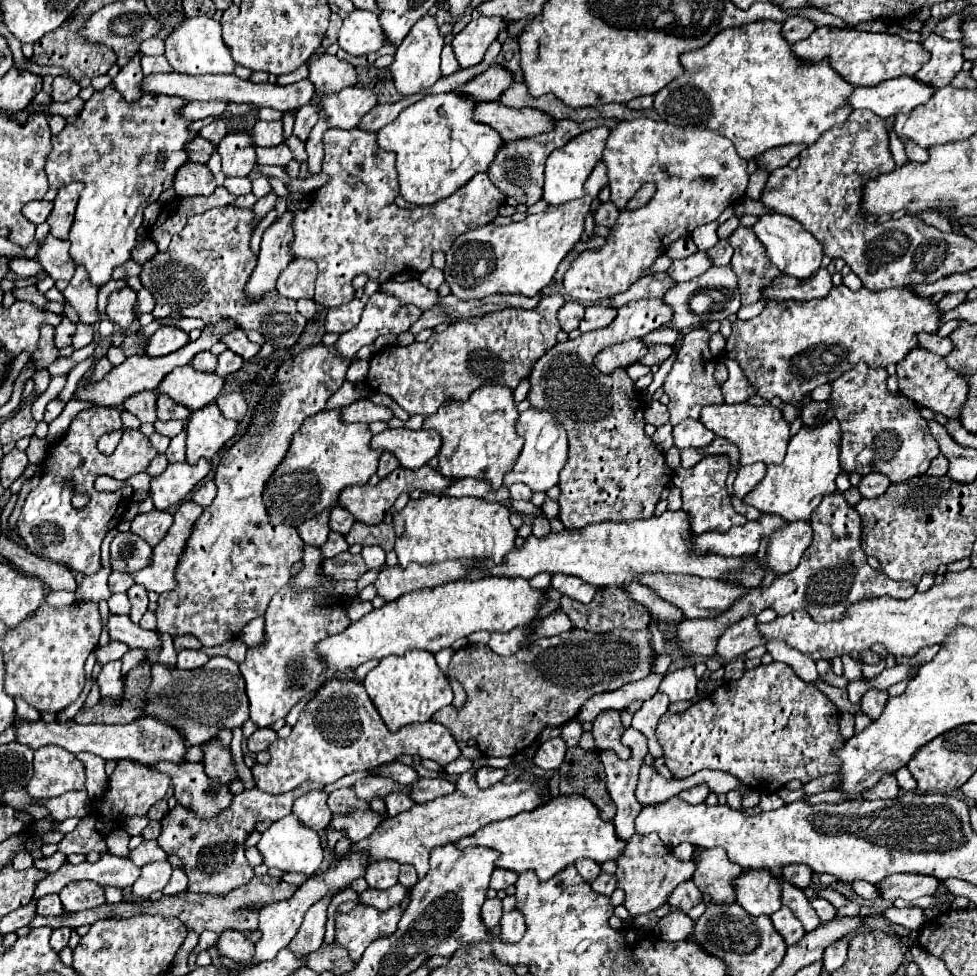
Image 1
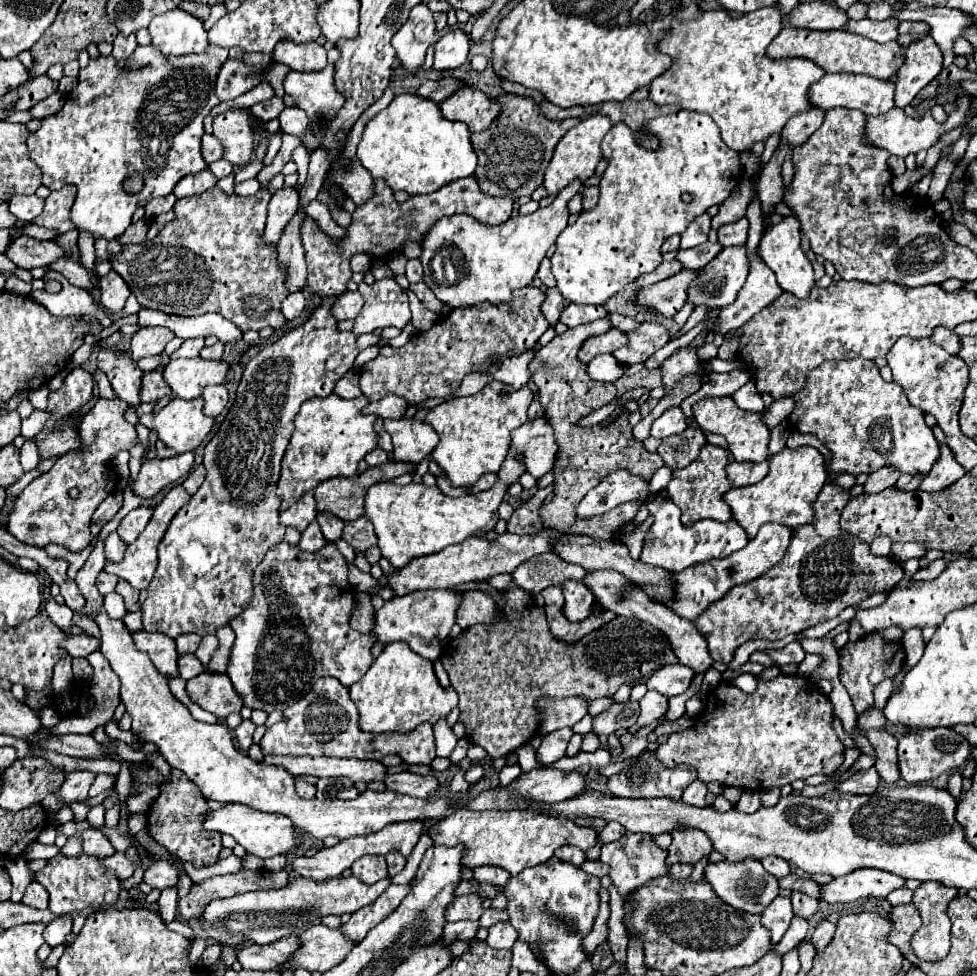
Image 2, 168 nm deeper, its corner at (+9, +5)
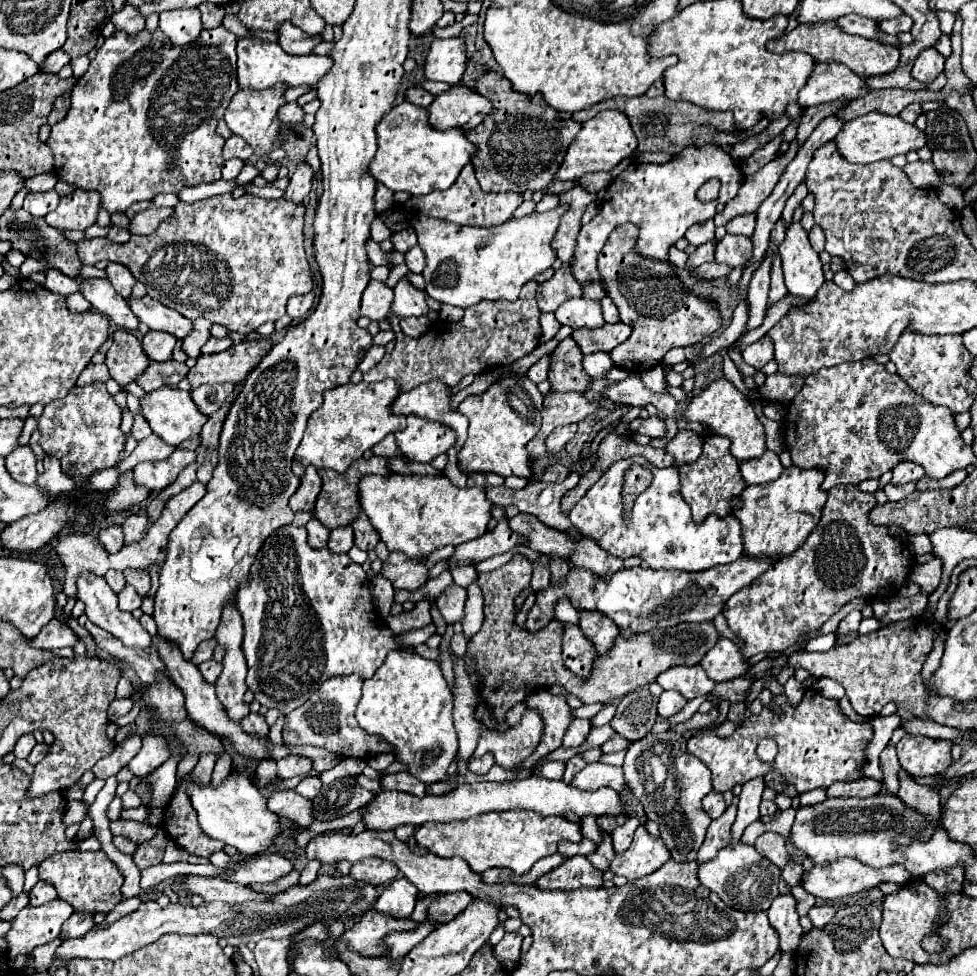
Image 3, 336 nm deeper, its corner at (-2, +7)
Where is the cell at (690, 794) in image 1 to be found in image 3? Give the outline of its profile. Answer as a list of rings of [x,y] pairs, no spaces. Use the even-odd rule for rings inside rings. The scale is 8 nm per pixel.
[[[711,792],[703,798],[703,808],[705,812],[711,816],[711,818],[719,818],[723,812],[725,812],[725,802],[723,802],[723,796],[717,794],[717,792]]]

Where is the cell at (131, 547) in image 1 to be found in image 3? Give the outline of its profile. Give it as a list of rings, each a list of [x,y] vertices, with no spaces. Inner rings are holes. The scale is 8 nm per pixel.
[[[107,526],[99,532],[99,542],[107,552],[119,552],[123,548],[123,532],[121,526]]]

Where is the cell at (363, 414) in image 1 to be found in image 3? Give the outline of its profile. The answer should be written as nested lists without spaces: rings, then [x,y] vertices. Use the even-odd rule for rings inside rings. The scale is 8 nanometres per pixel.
[[[429,380],[409,392],[401,392],[393,402],[395,414],[415,414],[425,420],[437,420],[457,432],[455,446],[463,446],[467,440],[469,420],[451,408],[451,388],[441,380]]]

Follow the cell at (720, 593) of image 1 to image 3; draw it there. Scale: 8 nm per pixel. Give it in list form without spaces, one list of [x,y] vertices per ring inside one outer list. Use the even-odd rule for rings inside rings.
[[[517,514],[509,520],[509,528],[517,532],[531,550],[537,550],[541,554],[559,554],[567,558],[573,550],[573,540],[569,536],[553,528],[547,528],[535,516]]]

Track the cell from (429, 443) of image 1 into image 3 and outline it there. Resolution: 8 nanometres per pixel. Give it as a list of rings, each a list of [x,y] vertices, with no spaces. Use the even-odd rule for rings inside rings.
[[[407,416],[407,428],[395,434],[403,456],[415,462],[431,462],[435,456],[445,454],[457,440],[457,434],[443,424]]]

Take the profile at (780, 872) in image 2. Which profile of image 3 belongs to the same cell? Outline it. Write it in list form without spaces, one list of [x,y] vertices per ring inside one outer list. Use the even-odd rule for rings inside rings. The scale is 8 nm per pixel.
[[[763,832],[755,840],[753,848],[761,856],[765,856],[769,862],[773,862],[775,866],[779,866],[779,868],[783,868],[789,862],[789,854],[787,854],[787,848],[785,848],[785,838],[779,836],[779,834],[775,834],[775,832]]]

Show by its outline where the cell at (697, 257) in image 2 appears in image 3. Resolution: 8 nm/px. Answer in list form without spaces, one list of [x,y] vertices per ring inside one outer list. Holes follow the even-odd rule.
[[[727,234],[723,240],[717,242],[715,250],[715,262],[729,264],[729,266],[743,266],[745,260],[749,260],[753,242],[747,236],[737,236],[737,234]]]

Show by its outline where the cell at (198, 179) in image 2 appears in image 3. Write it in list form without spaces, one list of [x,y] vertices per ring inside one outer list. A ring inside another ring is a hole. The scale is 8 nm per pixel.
[[[245,162],[243,166],[243,172],[237,176],[237,184],[249,184],[255,176],[259,176],[259,170],[253,166],[253,162]]]

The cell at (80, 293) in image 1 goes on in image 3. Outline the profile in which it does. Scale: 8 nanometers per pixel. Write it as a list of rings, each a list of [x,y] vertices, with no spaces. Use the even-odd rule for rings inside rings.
[[[49,270],[47,272],[47,278],[45,278],[45,286],[51,290],[51,292],[57,292],[57,294],[63,294],[63,296],[69,296],[73,292],[79,292],[79,284],[71,278],[67,278],[65,274],[61,274],[59,270]]]

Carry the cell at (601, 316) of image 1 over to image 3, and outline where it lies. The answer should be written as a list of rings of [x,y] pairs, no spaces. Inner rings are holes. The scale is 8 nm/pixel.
[[[589,298],[565,300],[565,304],[557,308],[555,318],[571,328],[599,328],[605,324],[601,314],[601,304]]]

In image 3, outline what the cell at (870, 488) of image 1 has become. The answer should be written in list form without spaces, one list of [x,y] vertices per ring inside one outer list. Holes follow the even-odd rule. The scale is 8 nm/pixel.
[[[901,462],[893,470],[893,484],[907,484],[907,482],[917,482],[921,476],[925,476],[923,468],[913,462]]]

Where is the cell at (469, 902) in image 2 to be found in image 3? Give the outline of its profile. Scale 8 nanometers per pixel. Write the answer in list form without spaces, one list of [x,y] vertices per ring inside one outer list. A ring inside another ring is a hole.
[[[453,892],[453,894],[441,894],[441,896],[437,896],[431,904],[429,904],[429,908],[427,908],[427,918],[429,920],[433,920],[433,922],[449,922],[449,920],[453,920],[459,912],[463,912],[467,906],[469,906],[469,902],[473,900],[473,896],[471,894],[467,894],[467,892]]]

